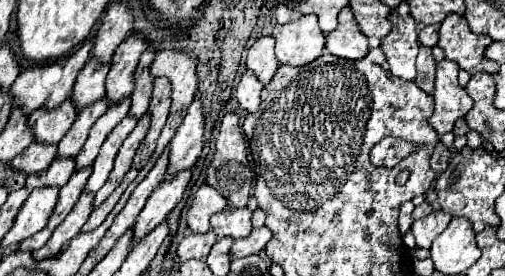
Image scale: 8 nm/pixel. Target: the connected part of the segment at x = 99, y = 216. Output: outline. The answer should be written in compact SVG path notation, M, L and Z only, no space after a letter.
M111 194L99 208L95 208L95 210L91 212L89 220L85 222L85 226L81 228L81 232L91 232L91 230L95 230L95 228L107 218L107 214L113 210L113 206L117 204L117 200L119 200L119 198L115 198L115 194Z

